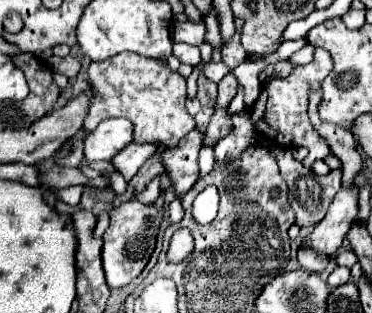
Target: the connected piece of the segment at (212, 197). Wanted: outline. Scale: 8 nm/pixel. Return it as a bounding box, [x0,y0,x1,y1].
[192,186,220,224]

